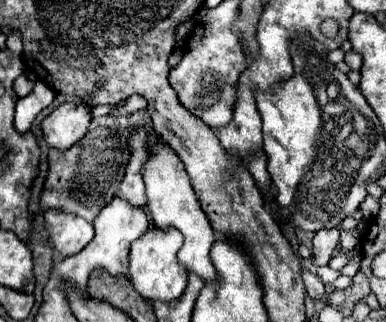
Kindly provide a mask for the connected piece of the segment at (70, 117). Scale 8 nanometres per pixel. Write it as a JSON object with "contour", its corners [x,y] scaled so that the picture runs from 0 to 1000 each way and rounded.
{"contour":[[[166,317],[109,385],[119,441],[135,460],[176,466],[197,447],[238,379],[238,329],[228,317]]]}

